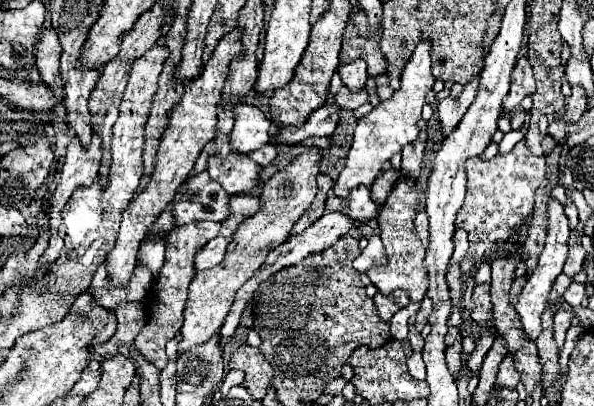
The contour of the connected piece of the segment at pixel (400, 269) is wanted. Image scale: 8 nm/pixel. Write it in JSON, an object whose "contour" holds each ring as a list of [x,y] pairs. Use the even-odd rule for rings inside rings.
{"contour":[[[398,180],[394,184],[390,196],[386,198],[384,206],[380,208],[380,214],[378,214],[378,228],[380,228],[380,238],[382,238],[384,248],[386,248],[388,264],[370,268],[368,276],[370,276],[372,284],[386,296],[400,288],[400,290],[408,292],[410,300],[422,302],[422,298],[426,296],[426,290],[428,290],[428,270],[424,266],[424,256],[426,256],[424,246],[418,240],[416,230],[414,230],[416,204],[418,204],[418,194],[412,188],[412,184]]]}

